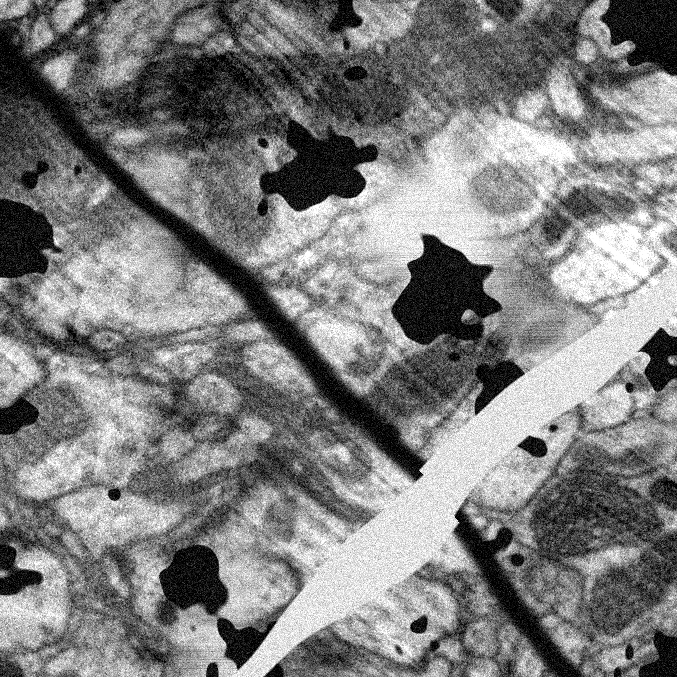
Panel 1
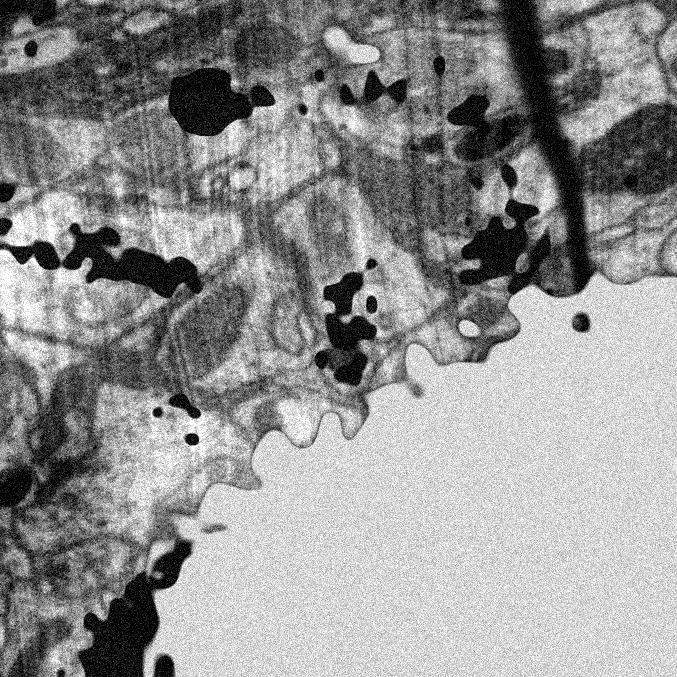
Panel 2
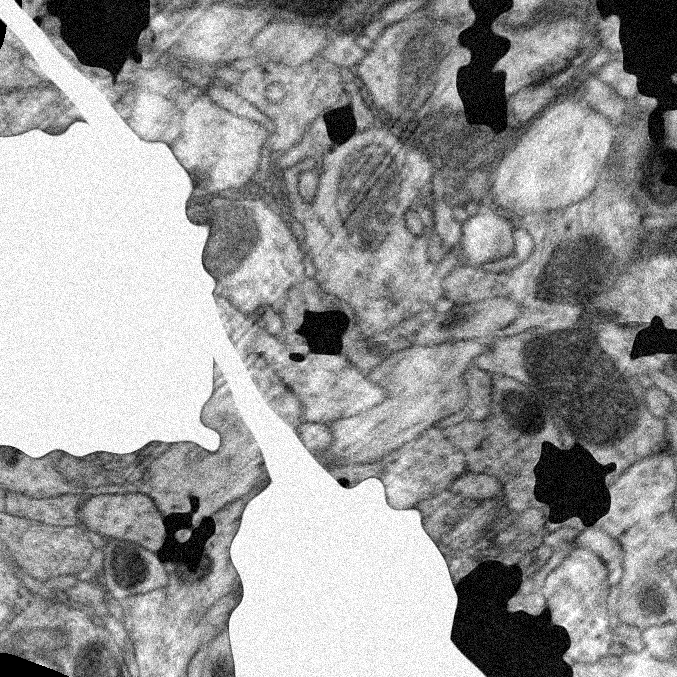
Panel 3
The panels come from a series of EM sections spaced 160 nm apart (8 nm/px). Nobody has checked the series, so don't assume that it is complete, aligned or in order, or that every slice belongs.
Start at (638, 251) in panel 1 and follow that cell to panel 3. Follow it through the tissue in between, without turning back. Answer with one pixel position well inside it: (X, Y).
(556, 158)

